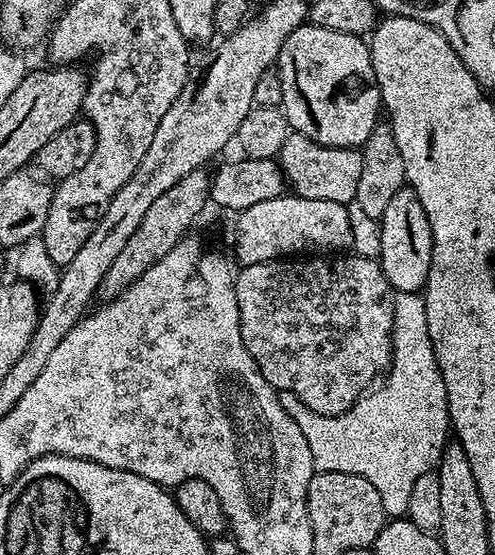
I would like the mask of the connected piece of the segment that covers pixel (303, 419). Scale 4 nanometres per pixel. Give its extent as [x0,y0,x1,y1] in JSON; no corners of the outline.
[279,293,451,519]

